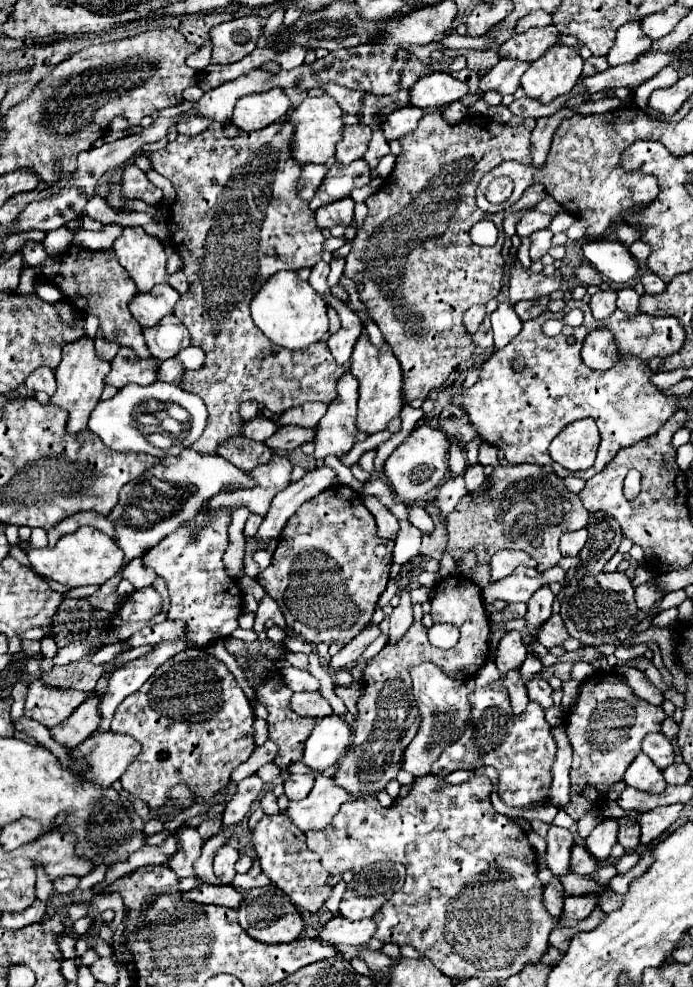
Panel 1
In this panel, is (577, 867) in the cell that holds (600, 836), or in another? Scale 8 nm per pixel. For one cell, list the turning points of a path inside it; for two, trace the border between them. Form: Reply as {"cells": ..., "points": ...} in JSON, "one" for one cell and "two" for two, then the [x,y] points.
{"cells":"two","points":[[582,842],[586,847],[586,850],[589,850],[589,853],[593,855],[593,857],[596,860],[598,860],[598,862],[603,863]]}

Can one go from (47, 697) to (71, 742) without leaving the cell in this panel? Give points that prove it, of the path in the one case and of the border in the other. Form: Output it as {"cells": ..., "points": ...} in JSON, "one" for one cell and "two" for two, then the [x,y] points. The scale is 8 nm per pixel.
{"cells":"two","points":[[51,730],[53,727],[60,725],[65,719],[68,719],[73,714],[73,711],[88,697],[88,694]]}

